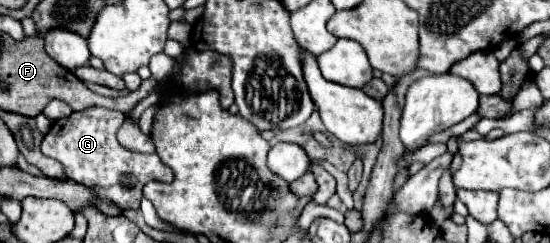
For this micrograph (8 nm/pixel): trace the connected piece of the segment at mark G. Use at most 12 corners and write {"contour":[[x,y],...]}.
{"contour":[[124,113],[58,119],[42,153],[74,181],[138,209],[148,181],[174,173],[158,153],[124,149]]}

